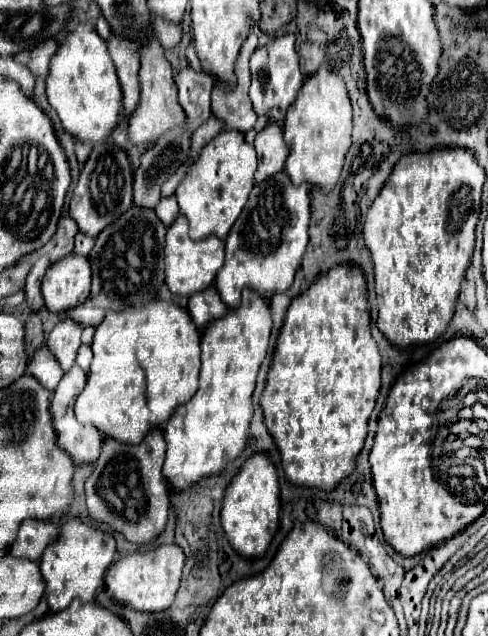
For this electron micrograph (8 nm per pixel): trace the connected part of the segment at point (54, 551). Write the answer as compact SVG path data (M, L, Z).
M68 519L60 525L60 539L48 547L40 559L40 571L46 585L46 601L52 613L64 611L72 599L92 603L98 587L104 585L106 571L116 561L116 541L110 533L84 525L78 519Z

